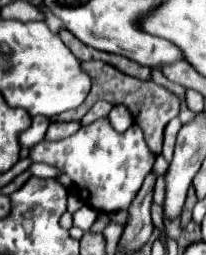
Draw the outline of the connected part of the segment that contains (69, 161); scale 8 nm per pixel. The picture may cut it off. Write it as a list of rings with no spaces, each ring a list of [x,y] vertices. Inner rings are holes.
[[[99,118],[89,126],[79,128],[73,136],[49,142],[43,140],[31,148],[33,162],[47,162],[61,168],[77,186],[79,198],[95,210],[119,212],[127,210],[137,196],[145,176],[151,172],[155,154],[143,140],[143,132],[133,124],[125,132],[115,132],[109,118]]]

